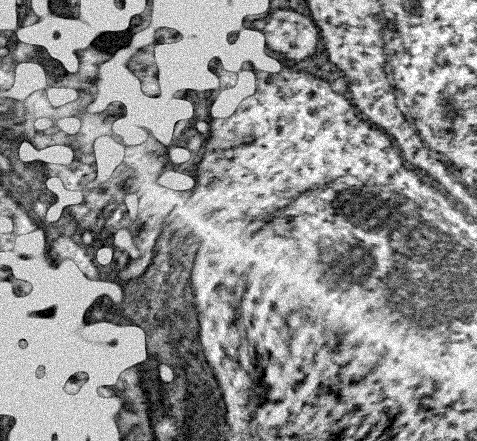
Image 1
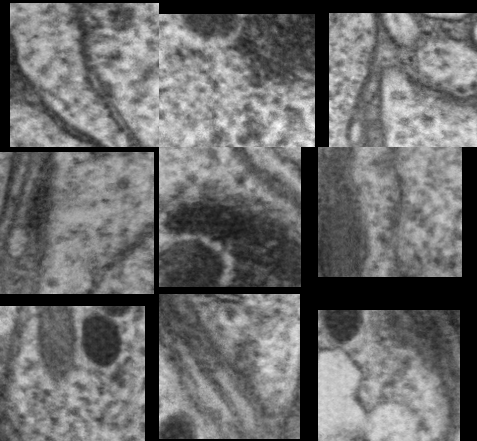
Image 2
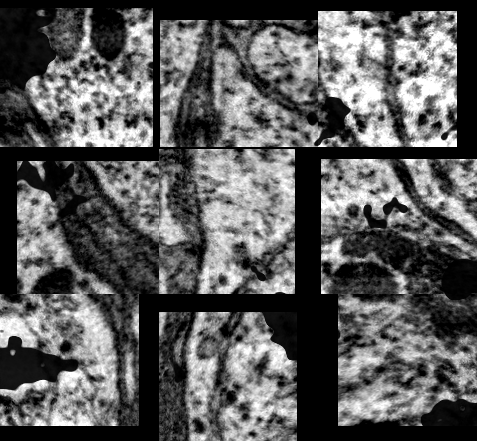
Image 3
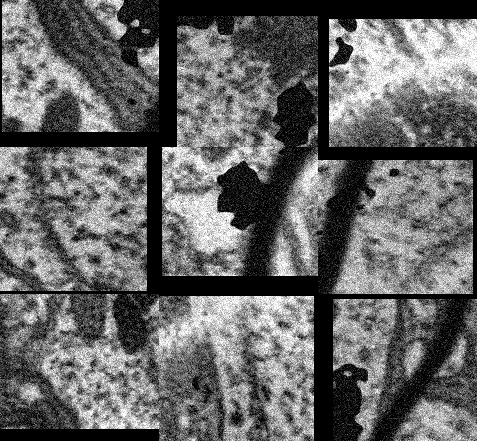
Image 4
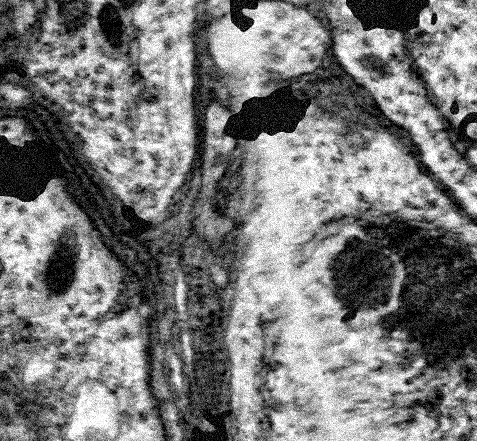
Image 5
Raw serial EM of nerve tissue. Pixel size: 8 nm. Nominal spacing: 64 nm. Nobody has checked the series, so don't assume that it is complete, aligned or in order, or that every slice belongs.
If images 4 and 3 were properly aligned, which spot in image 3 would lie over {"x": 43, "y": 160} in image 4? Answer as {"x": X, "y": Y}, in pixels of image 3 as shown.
{"x": 395, "y": 28}

